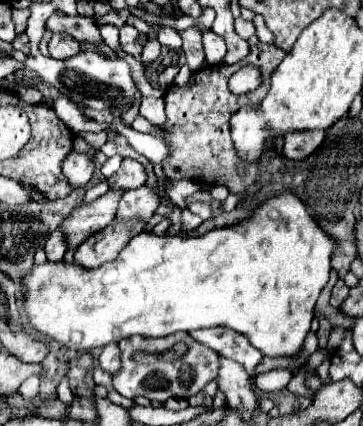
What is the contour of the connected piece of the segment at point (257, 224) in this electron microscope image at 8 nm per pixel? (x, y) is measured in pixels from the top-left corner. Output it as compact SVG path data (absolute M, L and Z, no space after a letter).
M287 188L281 194L275 194L271 198L267 198L265 202L257 204L253 208L253 214L233 226L225 226L225 228L213 228L209 232L205 232L203 236L155 236L151 232L141 232L139 236L131 238L131 242L125 246L125 250L111 262L101 264L95 270L83 268L77 262L43 262L43 264L33 264L31 270L27 274L23 274L21 278L21 288L23 288L23 308L27 310L27 318L29 324L33 326L35 332L53 338L55 342L63 344L65 348L71 350L93 350L93 348L103 348L109 342L119 342L121 338L139 334L139 336L147 336L147 338L161 338L161 336L169 336L173 332L185 330L197 330L197 328L215 328L215 326L223 326L223 328L231 328L237 330L241 334L245 334L249 338L249 342L263 352L263 356L293 356L301 350L303 340L311 328L311 320L313 320L313 310L315 310L315 302L319 298L319 292L323 290L323 286L329 282L329 264L331 264L331 256L337 248L335 238L331 238L323 228L317 226L315 218L307 212L305 204Z

